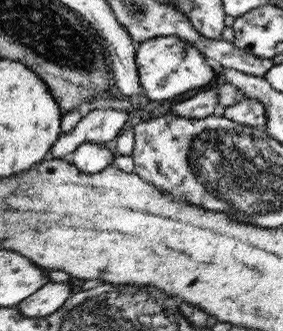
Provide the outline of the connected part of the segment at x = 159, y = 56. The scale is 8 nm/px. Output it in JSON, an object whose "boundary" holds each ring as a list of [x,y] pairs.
{"boundary":[[[157,36],[141,42],[136,47],[134,61],[139,86],[151,105],[180,99],[213,78],[213,69],[205,63],[204,54],[176,36]]]}

